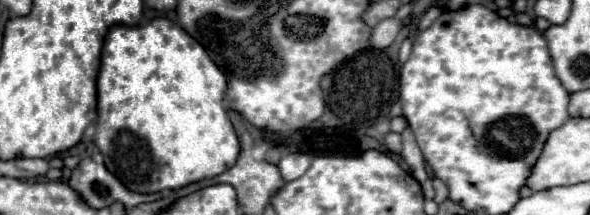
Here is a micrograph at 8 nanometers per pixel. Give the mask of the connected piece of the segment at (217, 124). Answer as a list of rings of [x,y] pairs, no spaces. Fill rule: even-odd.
[[[155,18],[147,26],[113,26],[105,38],[103,56],[101,56],[101,70],[99,70],[99,78],[97,78],[99,118],[97,118],[95,144],[101,150],[101,154],[105,156],[107,170],[113,176],[117,176],[129,190],[141,192],[141,194],[153,194],[153,192],[161,192],[161,190],[177,190],[177,188],[189,186],[193,182],[199,182],[203,178],[213,178],[221,172],[225,172],[227,168],[231,168],[231,164],[235,164],[241,148],[239,148],[239,138],[235,134],[235,128],[233,128],[233,124],[223,108],[225,88],[227,88],[227,80],[225,80],[223,72],[215,66],[215,62],[207,56],[205,48],[197,40],[193,40],[187,32],[183,32],[183,28],[179,28],[175,22],[171,22],[167,18]]]

